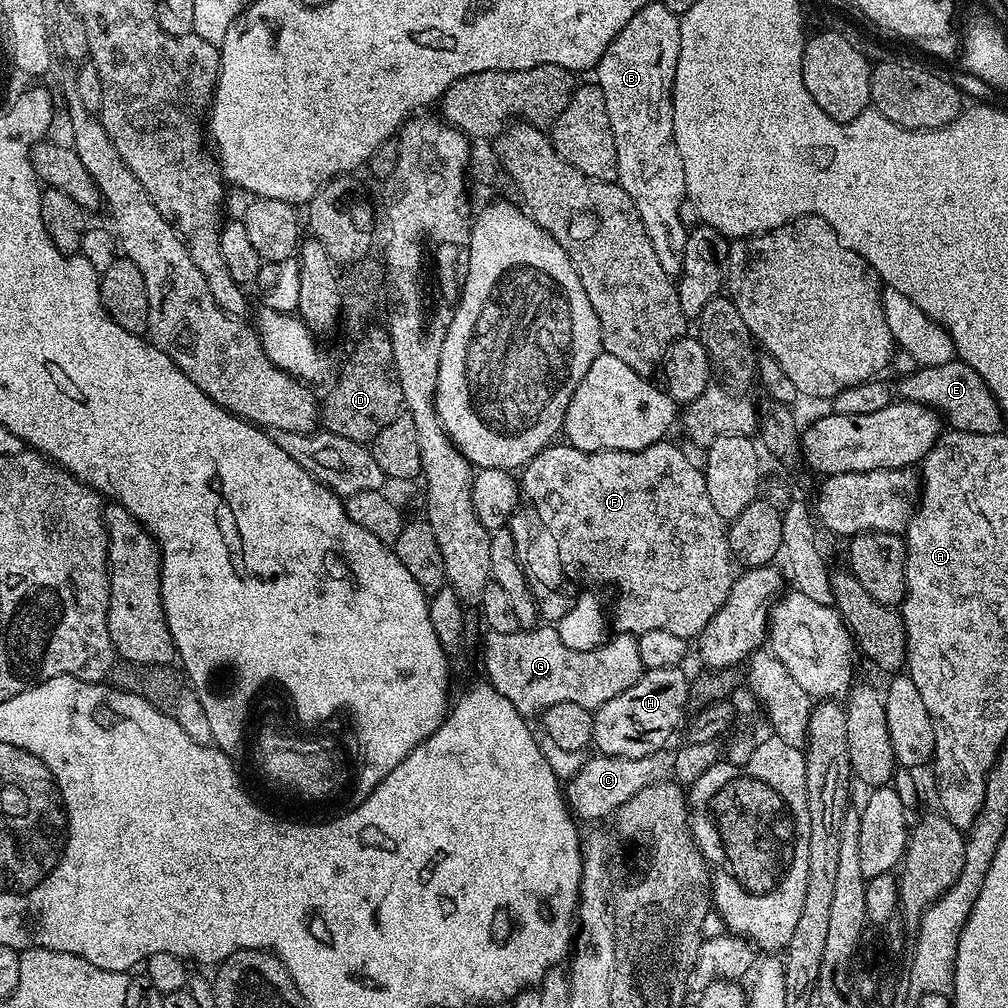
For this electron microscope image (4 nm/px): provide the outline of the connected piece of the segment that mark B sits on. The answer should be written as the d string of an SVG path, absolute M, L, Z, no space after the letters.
M650 2L642 6L622 26L622 30L610 42L610 46L602 54L599 64L594 69L595 83L600 85L606 98L606 114L610 114L610 126L614 134L614 150L618 154L618 170L616 180L630 194L642 222L646 226L646 234L654 246L654 254L673 278L679 277L682 254L686 250L688 228L680 217L680 211L686 208L686 174L682 170L682 158L678 154L678 146L674 142L674 110L672 109L672 83L678 66L678 50L680 49L680 16L666 10L662 2Z

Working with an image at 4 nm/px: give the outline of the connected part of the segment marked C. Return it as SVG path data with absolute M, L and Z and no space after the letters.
M685 743L680 750L663 748L642 758L618 758L599 754L587 757L578 774L565 783L565 800L569 811L579 820L598 820L615 813L629 798L646 786L677 782L691 786L705 773L706 766L700 764L702 746L698 743Z

